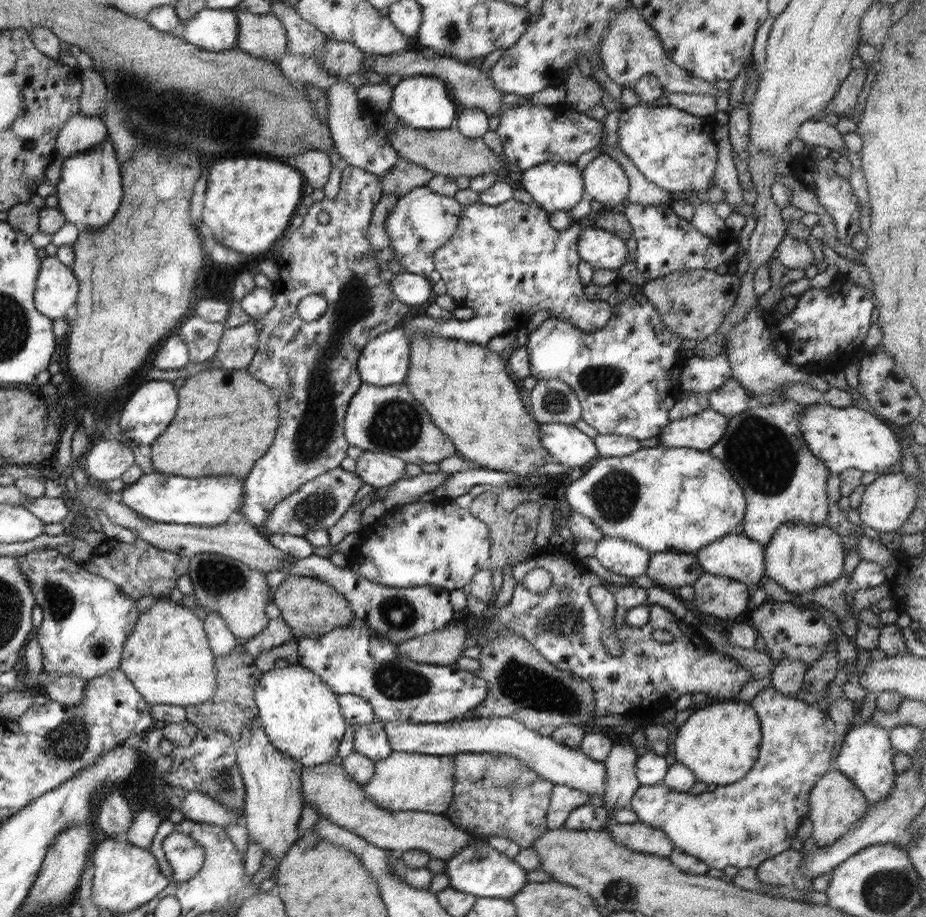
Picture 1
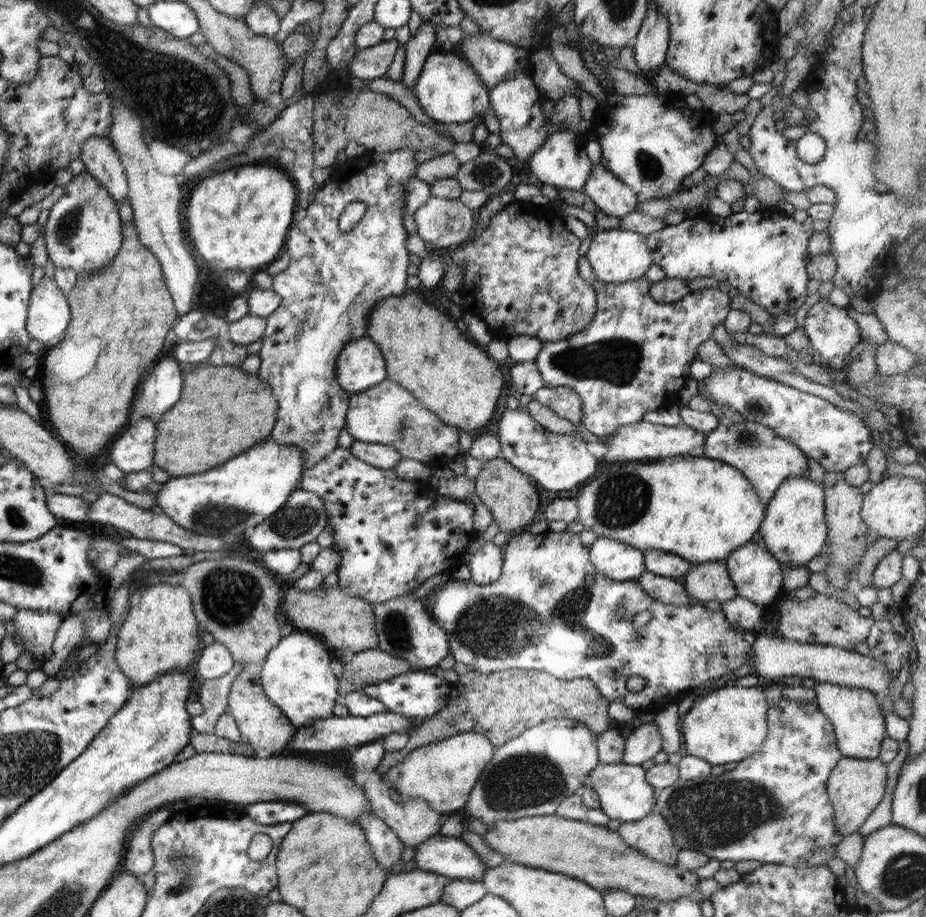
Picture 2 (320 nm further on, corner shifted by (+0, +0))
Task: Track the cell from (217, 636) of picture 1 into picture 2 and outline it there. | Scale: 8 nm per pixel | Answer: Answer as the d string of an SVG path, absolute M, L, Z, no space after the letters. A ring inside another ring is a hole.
M218 641L205 646L197 656L193 672L199 681L216 680L228 674L236 665L230 651Z

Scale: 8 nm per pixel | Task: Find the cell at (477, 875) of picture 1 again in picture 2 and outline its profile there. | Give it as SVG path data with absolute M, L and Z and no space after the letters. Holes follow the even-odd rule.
M438 834L423 840L415 847L416 852L413 860L418 869L447 876L450 880L470 879L473 881L481 881L483 872L488 868L482 862L482 859L478 857L474 849L465 843L462 838Z

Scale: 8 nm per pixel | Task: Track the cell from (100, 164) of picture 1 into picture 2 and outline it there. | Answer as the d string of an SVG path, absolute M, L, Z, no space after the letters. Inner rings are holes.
M86 170L65 184L66 191L49 209L50 214L43 220L44 240L50 262L54 269L72 268L72 271L102 271L102 267L110 265L119 254L124 243L123 224L120 208L110 193Z

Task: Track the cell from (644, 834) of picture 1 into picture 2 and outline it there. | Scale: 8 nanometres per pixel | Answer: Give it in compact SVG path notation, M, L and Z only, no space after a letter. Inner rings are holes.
M653 812L642 820L622 823L617 833L630 848L644 856L668 866L677 865L681 848L674 840L669 822L662 814Z

